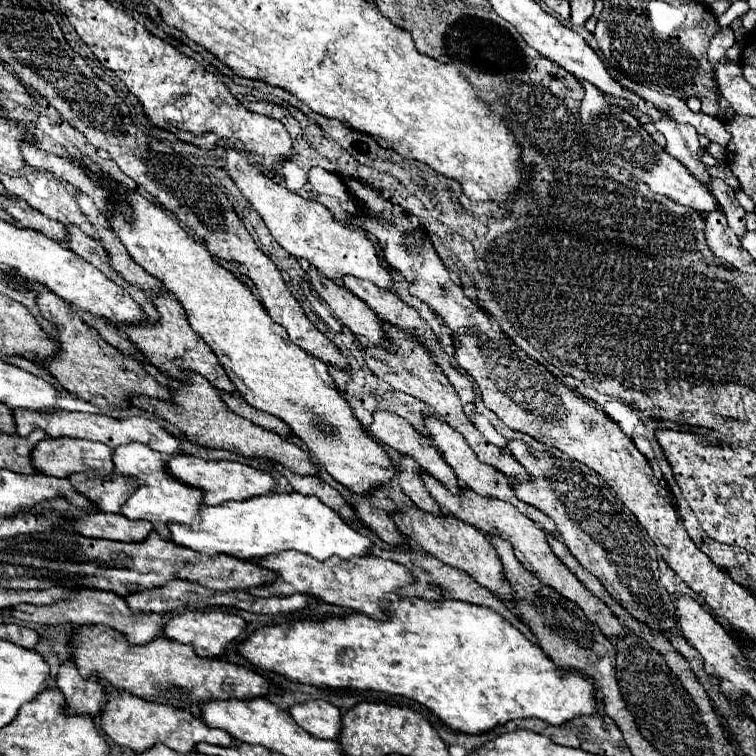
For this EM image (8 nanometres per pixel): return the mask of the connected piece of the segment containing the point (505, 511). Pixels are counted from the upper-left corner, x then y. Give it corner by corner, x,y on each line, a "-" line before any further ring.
423,471
423,475
421,475
421,479
423,479
425,489
431,493
431,497
437,501
437,505
439,505
443,511
447,511
447,513
459,517
461,521
465,521
465,523
469,523
469,525
473,525
473,527
477,527
477,529
481,529
481,531
485,531
485,533
489,533
489,535
499,535
499,537
507,539
507,541
513,545
515,557
517,557
529,571
533,571
535,575
539,575
539,577
543,579
543,583
547,583
549,587
557,589
563,597
567,597
567,599
571,599
573,603
577,603
577,605
585,611
587,619
591,619
591,623
599,625
601,631
603,631
607,637
623,637
623,635
625,635
623,625
619,623
619,619
615,619
615,615
609,611
609,607
607,607
599,597
591,595
591,591
587,591
587,587
583,587
583,583
579,583
579,579
577,579
571,571
567,571
567,567
565,567
565,565
559,561
559,557
551,551
551,547
549,547
549,543
547,543
547,539
545,539
545,533
543,533
529,517
525,517
523,513
519,513
511,503
499,501
499,499
495,499
495,497
477,495
477,493
475,493
473,489
469,489
469,487
459,487
457,493
451,493
439,479
435,479
433,475
429,475
429,473
425,473
425,471

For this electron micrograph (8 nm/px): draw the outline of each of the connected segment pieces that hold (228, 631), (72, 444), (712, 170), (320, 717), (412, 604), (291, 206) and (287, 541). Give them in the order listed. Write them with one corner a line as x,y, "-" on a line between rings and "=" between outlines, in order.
187,609
181,615
173,615
165,625
165,637
179,643
195,647
199,657
221,657
229,643
233,643
247,627
247,621
235,613
225,613
219,609
=
47,437
33,449
33,465
37,471
53,477
69,477
71,473
83,471
99,471
111,475
113,449
93,441
=
721,163
721,165
715,165
715,167
707,167
707,173
711,175
711,177
715,177
715,179
721,179
721,181
725,181
725,183
729,183
735,191
739,191
741,189
741,183
739,183
739,179
731,173
731,169
729,169
729,165
725,165
725,163
=
305,701
289,709
299,727
317,739
339,739
343,723
341,711
327,701
=
401,599
391,603
391,619
385,621
351,613
349,617
325,621
294,621
261,627
239,645
239,653
253,665
275,671
291,681
315,687
371,689
403,695
425,705
445,725
463,733
485,733
497,725
525,717
537,717
561,727
575,717
595,715
597,711
595,687
587,675
557,667
537,643
531,643
499,613
467,601
=
225,149
225,161
227,161
227,175
235,181
243,197
255,207
255,211
261,215
265,225
269,227
275,241
291,255
309,261
313,267
317,267
325,277
339,281
343,275
353,275
359,279
369,279
377,287
391,289
391,277
385,267
381,267
379,257
375,253
373,243
365,237
363,231
349,229
333,219
333,215
317,201
303,199
301,195
285,189
279,183
273,183
267,175
263,175
255,165
251,165
241,153
235,149
=
271,493
247,501
221,503
217,507
203,505
195,523
171,523
171,539
177,545
205,555
225,553
237,559
263,559
289,549
307,553
317,561
325,561
333,555
351,559
371,553
371,541
365,535
355,531
317,497
303,497
299,493

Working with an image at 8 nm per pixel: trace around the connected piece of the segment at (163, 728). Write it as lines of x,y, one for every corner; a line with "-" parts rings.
119,693
117,697
109,695
109,703
101,711
101,723
103,731
121,747
129,747
135,753
143,753
151,749
155,743
165,743
169,749
177,753
191,753
199,743
211,743
211,745
223,745
223,747
235,747
237,741
223,729
213,729
207,723
203,723
199,717
175,709
171,705
159,705
151,701
143,701
131,693

